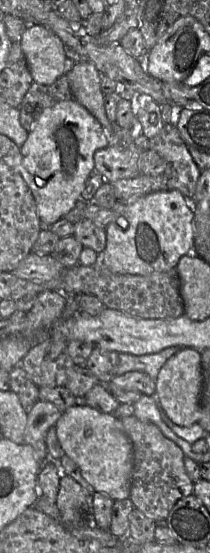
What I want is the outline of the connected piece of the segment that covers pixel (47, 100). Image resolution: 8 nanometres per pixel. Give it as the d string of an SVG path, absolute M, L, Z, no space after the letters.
M66 74L50 85L33 82L18 108L22 127L29 133L44 110L72 98Z

